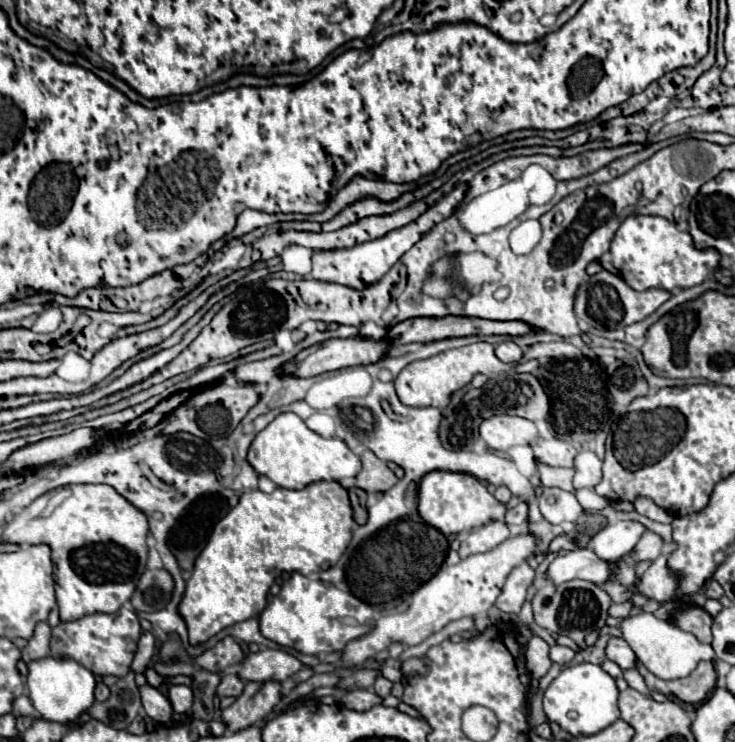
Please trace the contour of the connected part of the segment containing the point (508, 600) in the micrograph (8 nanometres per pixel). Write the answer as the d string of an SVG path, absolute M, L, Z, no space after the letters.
M529 563L517 565L509 573L507 583L503 587L503 593L499 595L495 605L507 613L519 613L521 611L519 607L523 607L523 601L525 601L527 587L533 583L533 577L535 577L535 569L531 569Z

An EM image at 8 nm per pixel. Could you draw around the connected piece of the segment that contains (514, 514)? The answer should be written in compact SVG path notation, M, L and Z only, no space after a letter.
M519 503L513 509L505 513L505 523L511 525L523 525L527 521L527 503Z

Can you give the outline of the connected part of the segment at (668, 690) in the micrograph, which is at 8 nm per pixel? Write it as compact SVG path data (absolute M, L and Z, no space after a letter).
M637 661L637 671L643 675L649 689L661 691L665 695L675 695L677 699L691 703L691 705L705 701L711 695L711 691L715 689L715 679L717 679L715 673L705 673L701 677L693 677L693 679L689 677L687 681L663 681L663 679L651 675L649 671L645 671L645 667L639 661Z

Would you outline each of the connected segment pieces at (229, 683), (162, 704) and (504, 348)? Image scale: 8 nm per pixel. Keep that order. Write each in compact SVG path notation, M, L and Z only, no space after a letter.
M223 675L221 683L217 687L217 695L219 697L239 697L239 693L243 691L243 683L239 681L237 675Z
M151 685L141 686L141 699L143 699L143 709L145 713L155 721L155 723L167 723L173 715L171 701L165 693Z
M503 341L495 347L495 355L505 361L505 363L517 363L523 357L523 351L519 345L515 345L513 341Z

